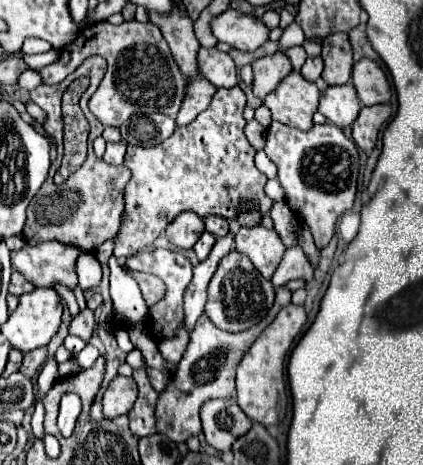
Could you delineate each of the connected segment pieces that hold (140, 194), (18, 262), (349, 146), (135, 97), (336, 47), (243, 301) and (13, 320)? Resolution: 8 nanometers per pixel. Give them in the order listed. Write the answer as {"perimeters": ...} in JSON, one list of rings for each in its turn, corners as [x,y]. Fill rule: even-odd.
{"perimeters":[[[[239,86],[219,88],[211,106],[191,124],[177,126],[177,132],[173,132],[165,144],[153,148],[127,146],[123,164],[131,170],[131,180],[125,186],[123,220],[113,238],[113,254],[117,258],[131,256],[153,244],[171,220],[185,210],[191,210],[201,218],[209,214],[223,216],[249,228],[259,224],[273,202],[263,192],[267,178],[253,164],[257,150],[243,134],[243,110],[245,94]]],[[[43,242],[37,246],[25,244],[21,250],[11,252],[11,266],[35,286],[53,286],[59,282],[67,288],[75,288],[75,258],[79,254],[79,248],[61,242]]],[[[271,122],[265,152],[279,170],[277,178],[285,190],[287,206],[301,218],[303,224],[309,226],[315,246],[323,250],[333,238],[337,218],[351,210],[355,202],[359,172],[359,154],[355,142],[333,124],[315,124],[309,132],[299,132],[297,128],[281,122]]],[[[131,20],[119,26],[113,26],[109,22],[85,26],[79,30],[77,40],[61,50],[57,62],[37,68],[35,72],[43,74],[41,78],[43,84],[56,85],[74,72],[91,54],[103,56],[109,64],[105,78],[101,80],[95,94],[89,98],[89,110],[103,126],[119,128],[125,120],[129,120],[137,112],[139,114],[161,112],[173,118],[177,116],[183,100],[185,78],[181,76],[177,64],[171,58],[167,42],[161,36],[161,30],[153,22],[143,24]]],[[[347,34],[327,36],[321,42],[321,46],[323,46],[321,58],[325,62],[321,78],[327,82],[327,86],[349,82],[351,68],[353,68],[353,50],[351,50]]],[[[231,250],[221,264],[217,266],[217,272],[213,274],[213,280],[209,282],[209,298],[205,306],[205,314],[213,320],[213,324],[227,332],[243,332],[269,312],[273,306],[273,294],[275,288],[269,280],[263,280],[257,268],[253,268],[251,260],[247,256],[241,256],[241,252]]],[[[35,288],[31,294],[25,294],[19,298],[17,310],[9,316],[9,320],[1,326],[3,336],[11,342],[15,350],[29,352],[41,346],[47,346],[51,338],[57,334],[59,324],[61,324],[61,314],[63,314],[63,304],[61,298],[53,288]]]]}

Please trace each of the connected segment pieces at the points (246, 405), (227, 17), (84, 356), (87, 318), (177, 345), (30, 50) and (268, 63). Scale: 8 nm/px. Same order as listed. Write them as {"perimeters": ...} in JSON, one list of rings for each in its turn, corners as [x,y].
{"perimeters":[[[[287,304],[281,308],[281,312],[275,316],[275,320],[261,332],[261,336],[251,344],[249,352],[241,358],[237,366],[237,402],[241,410],[255,422],[269,426],[279,424],[285,412],[283,396],[285,396],[285,378],[283,378],[283,362],[285,354],[291,350],[293,340],[299,336],[303,324],[305,324],[305,306],[299,304]]],[[[233,8],[211,20],[211,32],[217,42],[225,42],[235,50],[253,52],[267,42],[269,30],[255,16],[237,12]]],[[[87,344],[81,352],[77,352],[77,354],[73,354],[71,356],[71,360],[75,360],[83,370],[87,370],[87,368],[91,368],[95,361],[99,356],[98,349],[91,344]]],[[[89,308],[81,310],[77,316],[73,316],[71,324],[69,324],[69,334],[79,336],[81,340],[89,340],[91,330],[93,330],[93,312]]],[[[183,322],[181,328],[177,330],[177,336],[173,336],[173,340],[163,340],[159,344],[159,352],[167,362],[177,364],[187,348],[187,342],[189,342],[189,330],[185,328],[185,322]]],[[[27,38],[22,46],[22,53],[32,55],[36,53],[44,53],[52,48],[50,44],[44,44],[44,40],[38,38]]],[[[281,52],[263,56],[263,58],[255,60],[251,66],[253,66],[253,74],[255,74],[253,94],[261,100],[269,92],[273,92],[277,88],[277,84],[281,84],[281,80],[291,72],[291,62]]]]}

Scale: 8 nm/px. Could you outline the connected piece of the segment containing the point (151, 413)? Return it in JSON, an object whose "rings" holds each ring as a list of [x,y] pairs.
{"rings":[[[135,370],[133,380],[139,386],[139,396],[129,412],[129,428],[135,436],[151,436],[157,432],[155,428],[155,402],[157,402],[157,392],[151,388],[145,370]]]}

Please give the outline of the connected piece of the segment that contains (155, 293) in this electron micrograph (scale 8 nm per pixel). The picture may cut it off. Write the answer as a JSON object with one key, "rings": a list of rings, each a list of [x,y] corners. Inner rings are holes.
{"rings":[[[123,268],[123,270],[137,280],[137,284],[141,288],[141,294],[143,294],[143,300],[145,300],[147,306],[153,306],[163,298],[165,284],[157,276],[149,276],[149,274],[143,274],[143,272],[133,272],[129,268]]]}

